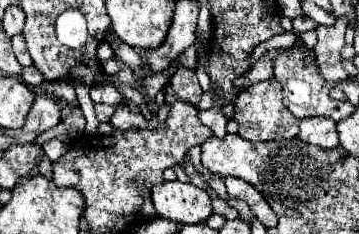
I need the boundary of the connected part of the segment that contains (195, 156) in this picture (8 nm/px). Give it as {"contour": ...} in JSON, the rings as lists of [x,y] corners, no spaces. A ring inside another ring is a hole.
{"contour":[[[199,145],[194,146],[189,150],[188,156],[198,173],[212,176],[215,175],[214,173],[211,173],[211,171],[203,167],[201,163],[201,147]]]}

